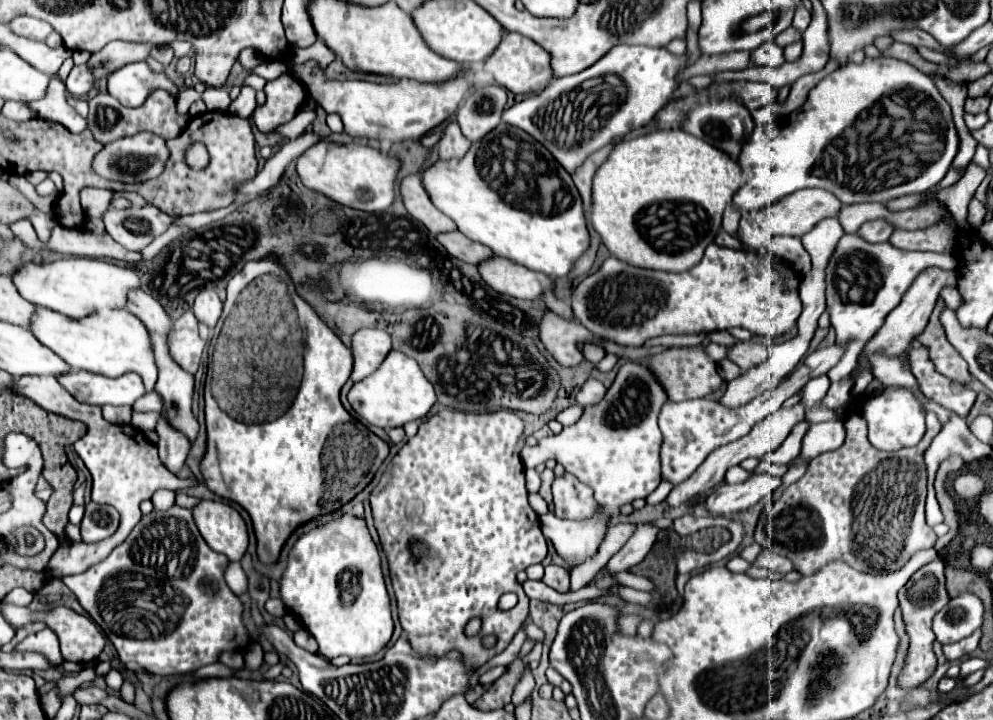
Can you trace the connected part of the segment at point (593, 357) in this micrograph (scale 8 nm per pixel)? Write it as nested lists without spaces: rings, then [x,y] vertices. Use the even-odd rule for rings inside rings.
[[[586,343],[586,345],[584,345],[584,351],[582,351],[582,353],[584,353],[584,359],[592,361],[594,365],[596,365],[604,355],[606,355],[602,347],[596,347],[596,345],[590,345],[590,343]]]

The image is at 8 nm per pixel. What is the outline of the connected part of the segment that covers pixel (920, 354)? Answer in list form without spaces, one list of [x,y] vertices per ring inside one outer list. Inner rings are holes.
[[[924,347],[918,349],[910,349],[908,351],[908,363],[910,363],[910,371],[912,375],[918,379],[920,391],[928,397],[934,399],[936,403],[940,403],[942,407],[946,407],[948,411],[966,417],[976,401],[976,393],[954,383],[954,381],[946,381],[944,375],[936,373],[932,361],[928,359],[928,351]]]

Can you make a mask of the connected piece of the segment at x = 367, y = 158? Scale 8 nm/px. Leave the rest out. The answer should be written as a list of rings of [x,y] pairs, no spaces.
[[[320,141],[296,159],[296,169],[306,187],[352,209],[382,213],[398,199],[398,173],[402,163],[394,155],[382,153],[370,145],[338,145]]]

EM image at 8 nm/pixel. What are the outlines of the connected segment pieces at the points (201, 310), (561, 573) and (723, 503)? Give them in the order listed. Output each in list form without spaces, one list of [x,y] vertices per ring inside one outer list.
[[[202,289],[194,301],[194,307],[192,307],[194,315],[198,321],[206,323],[208,327],[214,327],[220,313],[222,313],[222,301],[218,297],[216,291],[212,289]]]
[[[548,565],[546,567],[546,573],[544,573],[544,579],[542,579],[548,587],[560,591],[560,593],[566,593],[568,587],[570,587],[570,577],[568,577],[568,571],[560,565]]]
[[[752,473],[752,477],[738,485],[718,485],[706,497],[706,511],[712,515],[730,515],[754,507],[762,497],[780,487],[782,479],[768,473]]]

